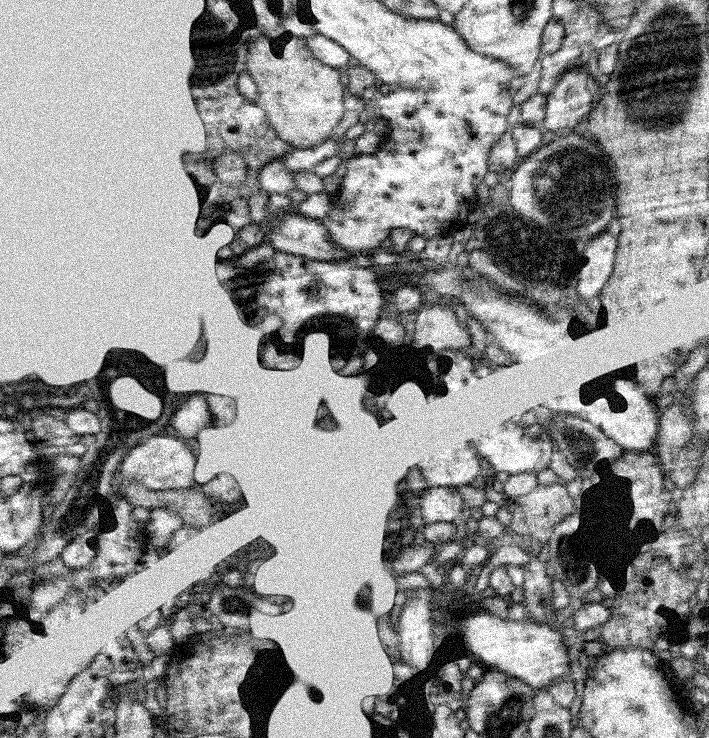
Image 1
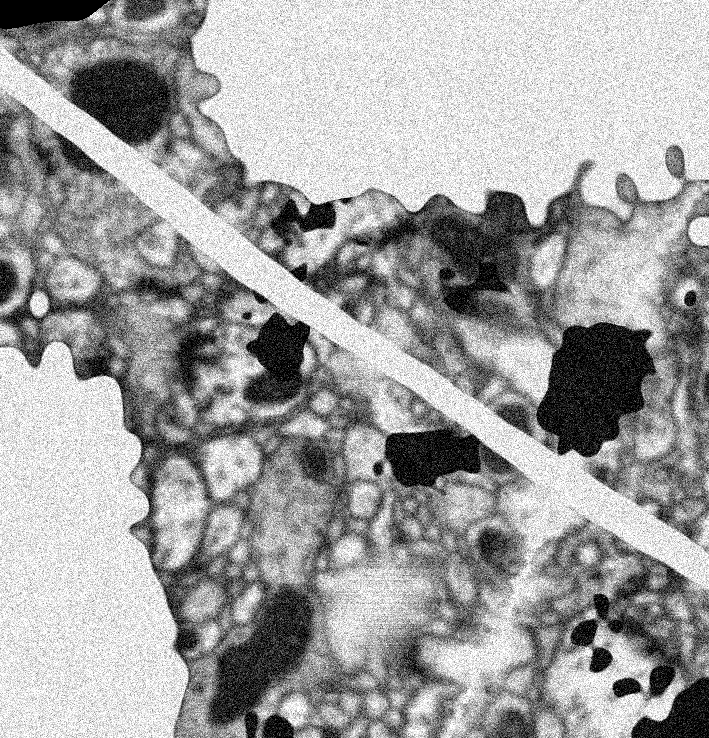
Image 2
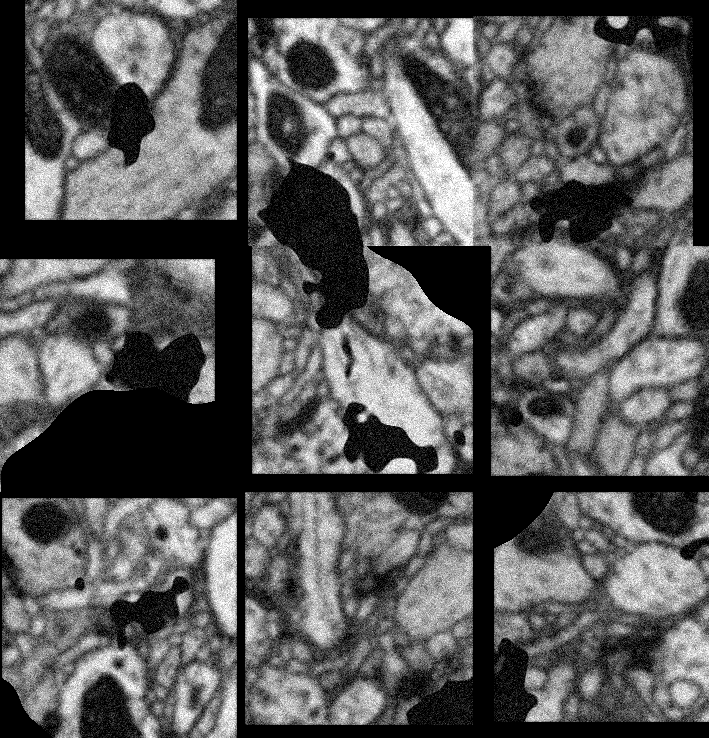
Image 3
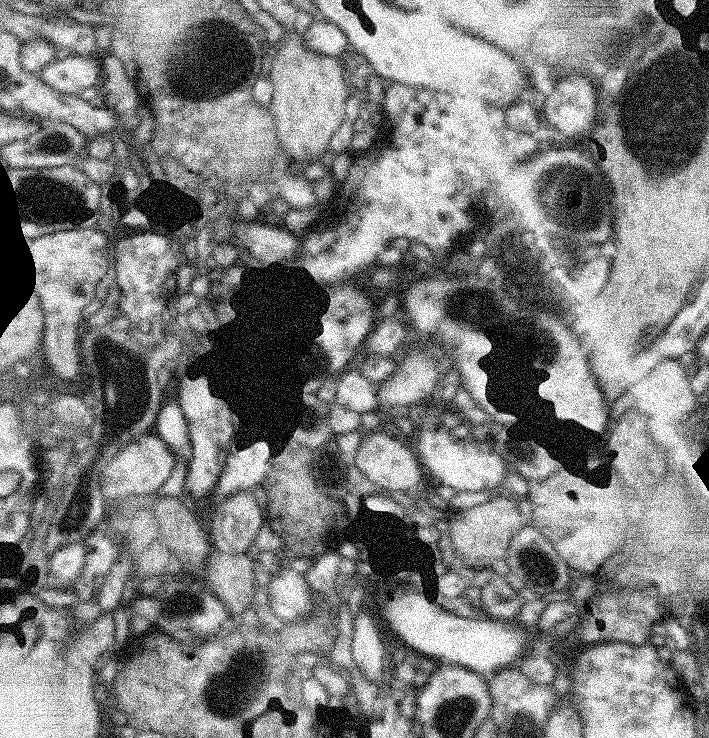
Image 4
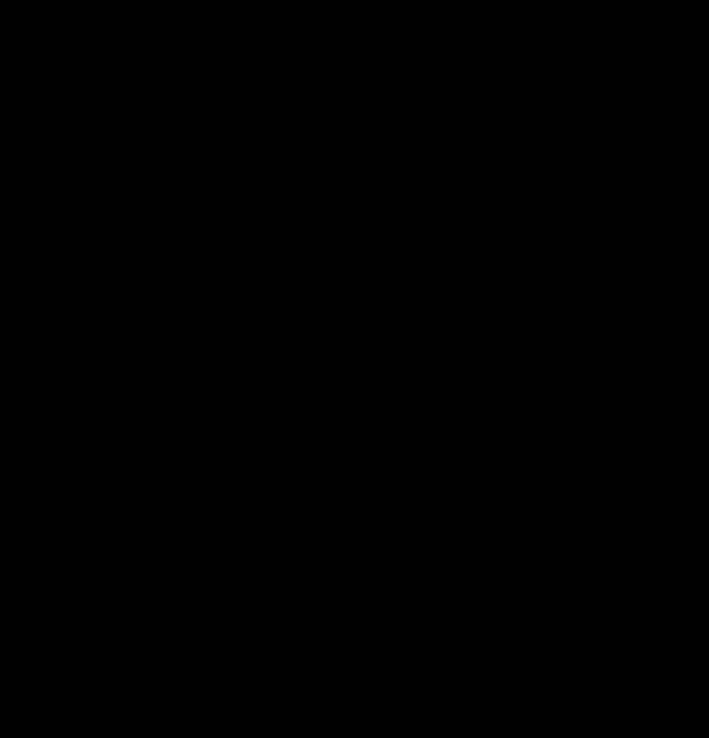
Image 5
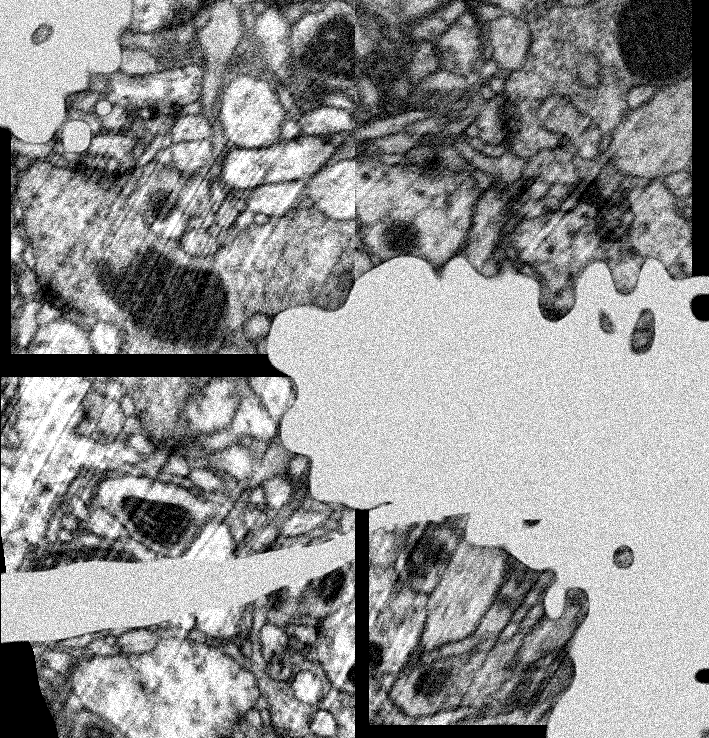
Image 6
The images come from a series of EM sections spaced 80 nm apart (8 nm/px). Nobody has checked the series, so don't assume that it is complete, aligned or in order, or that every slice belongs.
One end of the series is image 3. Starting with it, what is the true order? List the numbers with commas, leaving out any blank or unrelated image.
3, 4, 1, 2, 6

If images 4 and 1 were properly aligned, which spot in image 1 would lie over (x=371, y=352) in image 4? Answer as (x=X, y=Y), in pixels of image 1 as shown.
(x=387, y=319)

